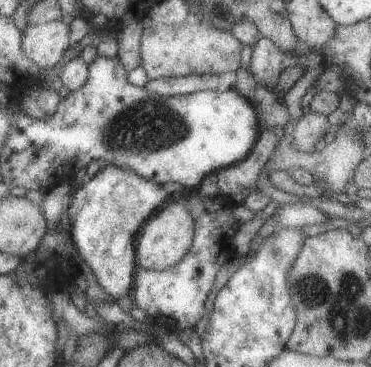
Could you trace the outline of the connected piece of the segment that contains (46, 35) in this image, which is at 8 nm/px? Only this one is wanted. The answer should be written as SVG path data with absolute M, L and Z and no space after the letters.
M60 20L27 25L23 33L23 47L36 64L47 69L61 62L70 49L70 25Z

